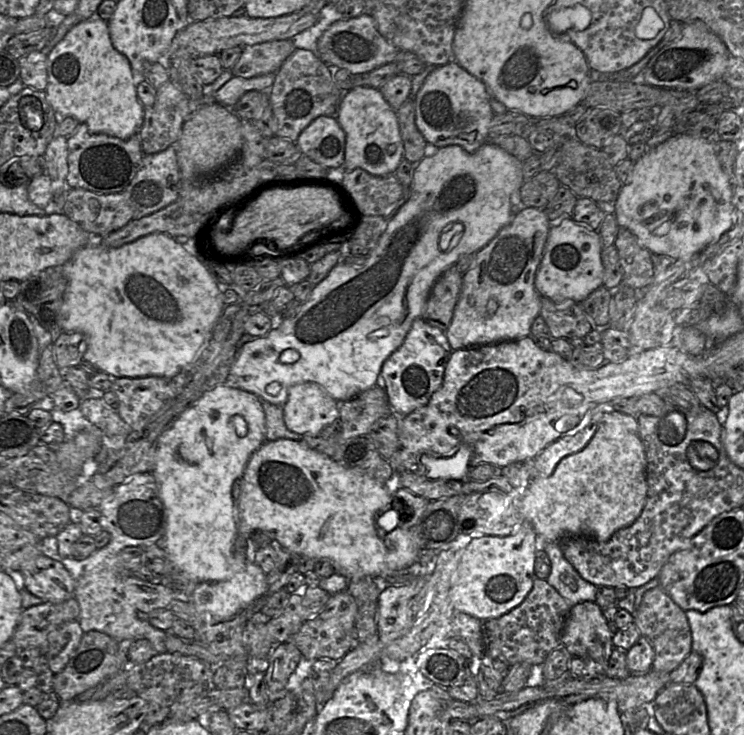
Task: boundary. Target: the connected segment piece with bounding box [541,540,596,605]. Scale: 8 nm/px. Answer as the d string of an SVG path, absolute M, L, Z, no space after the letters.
M541 541L541 550L547 555L550 565L549 574L544 580L568 605L583 600L594 602L596 586L578 574L564 557L557 541Z

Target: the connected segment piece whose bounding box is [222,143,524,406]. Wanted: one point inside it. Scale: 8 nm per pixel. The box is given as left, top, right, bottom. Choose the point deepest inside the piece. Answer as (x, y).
(354, 319)

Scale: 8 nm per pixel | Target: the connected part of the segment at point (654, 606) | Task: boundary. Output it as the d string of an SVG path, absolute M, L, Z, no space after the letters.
M659 586L647 590L633 615L633 623L653 650L652 670L671 673L692 652L691 631L685 614Z

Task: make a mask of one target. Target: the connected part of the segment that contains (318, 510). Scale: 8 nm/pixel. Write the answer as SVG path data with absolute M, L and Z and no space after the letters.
M265 439L248 460L242 478L239 512L247 530L274 534L281 546L304 559L330 561L340 575L351 581L378 579L391 573L403 573L421 558L421 550L415 538L415 525L408 527L406 519L401 517L399 528L392 531L388 537L384 536L378 526L381 511L392 509L392 484L383 484L367 473L345 468L303 442Z

